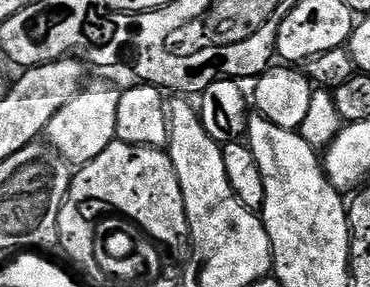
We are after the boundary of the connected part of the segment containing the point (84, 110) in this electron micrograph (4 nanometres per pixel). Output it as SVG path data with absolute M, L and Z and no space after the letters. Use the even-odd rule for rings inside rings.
M95 81L80 89L57 115L53 115L51 122L45 130L46 140L51 148L67 160L72 166L87 165L105 147L109 147L116 140L115 128L117 127L117 103L119 102L120 86L115 86L111 81ZM48 137L48 138L47 138Z

